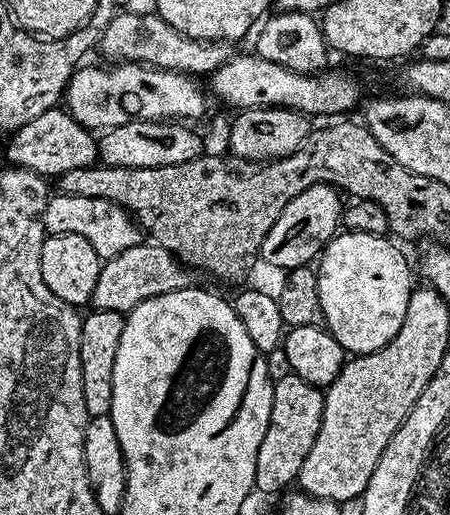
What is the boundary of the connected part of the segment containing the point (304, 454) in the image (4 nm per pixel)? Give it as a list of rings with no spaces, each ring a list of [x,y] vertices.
[[[293,375],[274,382],[268,431],[264,431],[260,451],[256,451],[254,489],[257,492],[278,493],[297,482],[300,467],[304,467],[304,459],[308,459],[312,443],[316,443],[323,411],[324,393],[319,386],[304,383],[304,379]]]

